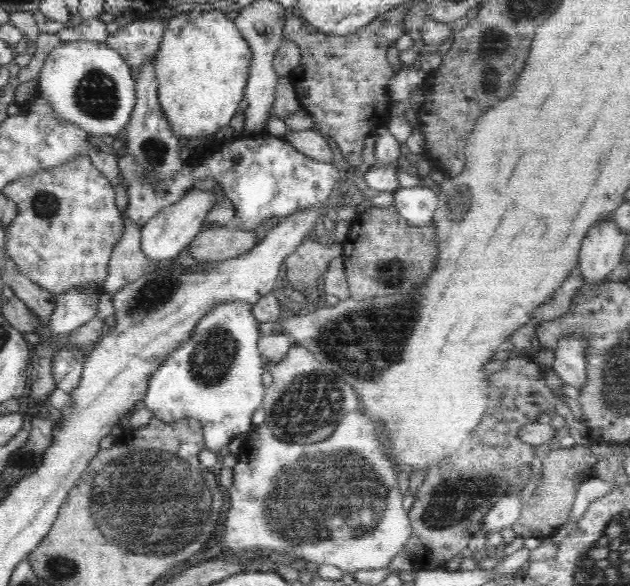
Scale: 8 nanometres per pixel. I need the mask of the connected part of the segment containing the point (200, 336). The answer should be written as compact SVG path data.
M230 300L214 304L199 318L190 338L184 344L172 349L158 368L147 380L146 397L142 402L145 409L150 410L153 416L162 421L178 421L182 418L192 417L199 420L205 435L205 448L218 453L220 448L230 444L238 434L251 430L252 416L260 406L263 406L265 387L262 383L264 364L262 355L256 350L256 342L260 340L258 322L250 314L248 302Z

